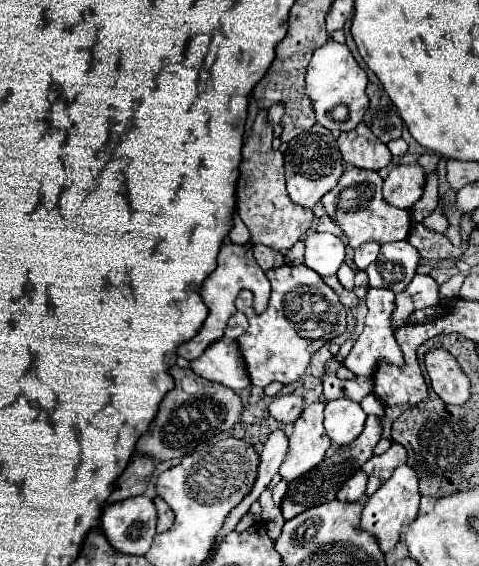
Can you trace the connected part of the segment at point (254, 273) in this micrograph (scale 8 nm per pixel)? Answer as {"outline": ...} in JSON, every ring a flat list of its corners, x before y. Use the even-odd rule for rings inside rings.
{"outline":[[224,243,222,249,220,249,220,255,218,255,218,267,216,267,216,271,202,283,202,289,200,289,202,301,206,303,206,307,208,307,210,313,208,313,202,329,190,341,184,341,182,345,178,345,178,349,176,349,178,357,184,357,184,359,192,361,192,359,200,357,210,343,214,343,214,341,204,341,204,339,218,339,218,337,224,335,226,321,236,311,234,299,238,297,240,289,250,289,252,291,254,295,253,307,256,314,261,314,265,311,270,298,271,286,270,281,264,275,264,271,256,265,256,261,252,257,252,245,250,243,244,243,244,245]]}

